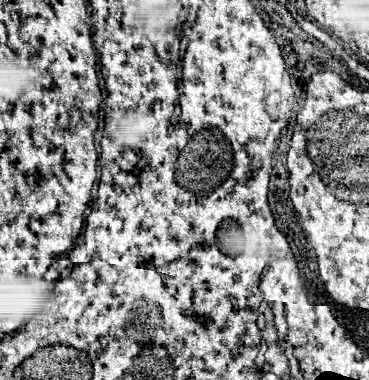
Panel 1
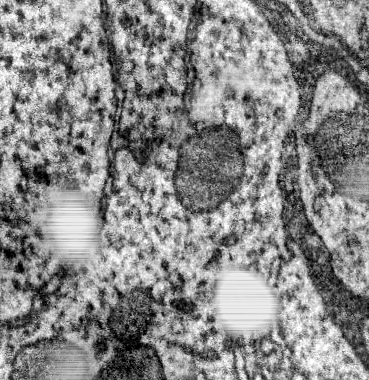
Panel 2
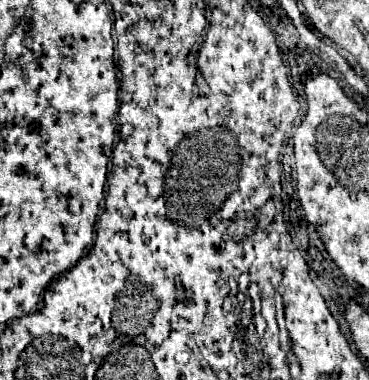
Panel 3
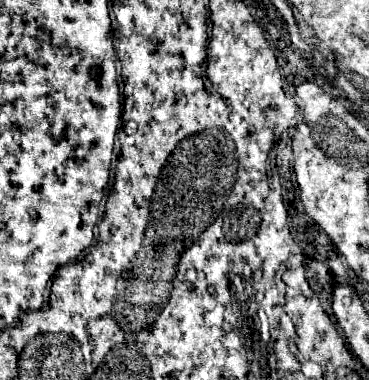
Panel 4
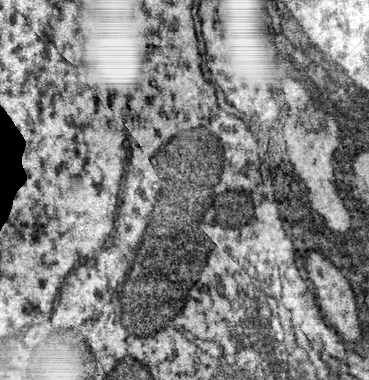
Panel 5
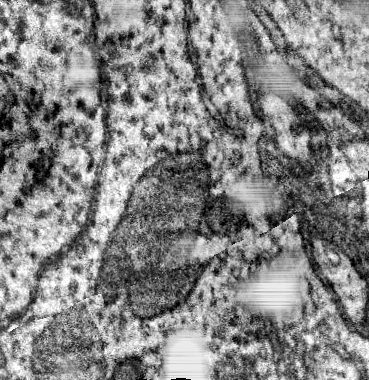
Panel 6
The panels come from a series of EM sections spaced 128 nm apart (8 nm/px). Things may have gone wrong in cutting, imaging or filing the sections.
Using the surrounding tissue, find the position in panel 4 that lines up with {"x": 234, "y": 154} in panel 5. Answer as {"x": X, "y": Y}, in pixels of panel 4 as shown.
{"x": 243, "y": 163}

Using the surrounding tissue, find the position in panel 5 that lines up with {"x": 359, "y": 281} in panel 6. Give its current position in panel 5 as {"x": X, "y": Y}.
{"x": 336, "y": 277}

